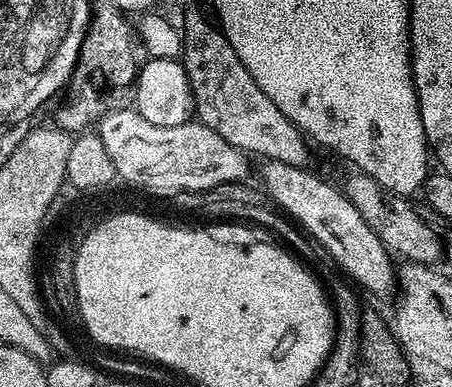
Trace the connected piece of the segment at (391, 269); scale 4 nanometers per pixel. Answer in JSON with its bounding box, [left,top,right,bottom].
[263,160,397,296]

